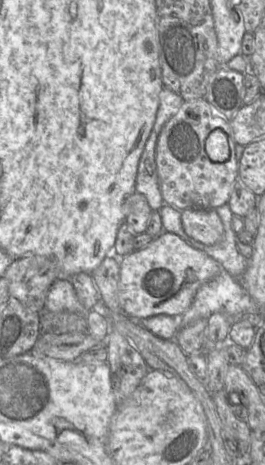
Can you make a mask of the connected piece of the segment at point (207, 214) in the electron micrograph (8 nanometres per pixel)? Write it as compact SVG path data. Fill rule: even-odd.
M214 209L183 210L181 219L185 233L202 244L212 246L223 239L223 223Z

